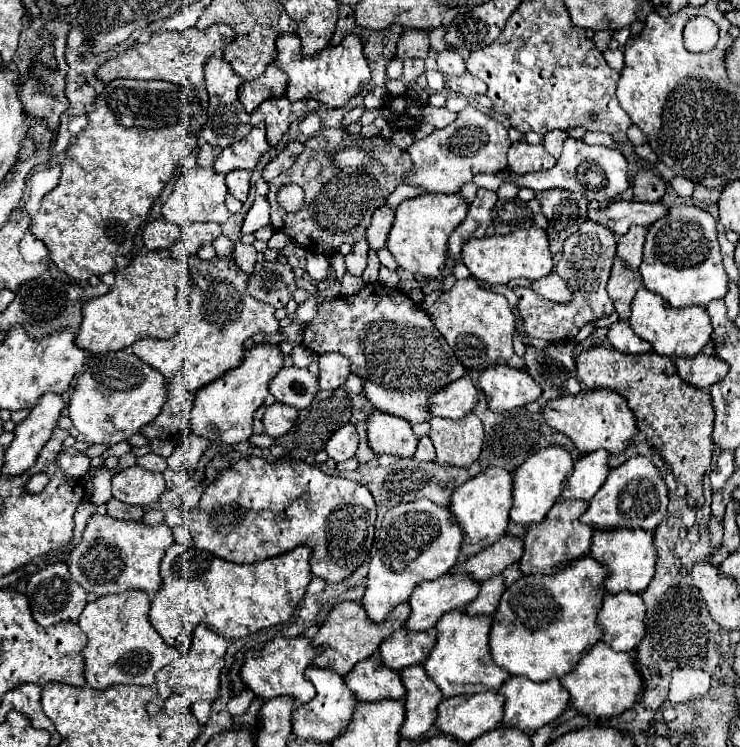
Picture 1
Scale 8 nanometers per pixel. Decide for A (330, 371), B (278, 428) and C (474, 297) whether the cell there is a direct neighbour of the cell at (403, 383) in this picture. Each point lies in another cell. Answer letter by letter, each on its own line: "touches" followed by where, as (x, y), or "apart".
A: touches (342, 356)
B: apart
C: touches (447, 342)

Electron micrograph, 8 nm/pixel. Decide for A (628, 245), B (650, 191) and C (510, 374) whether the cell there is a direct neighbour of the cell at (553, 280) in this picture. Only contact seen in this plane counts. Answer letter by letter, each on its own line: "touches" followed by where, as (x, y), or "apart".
A: apart
B: apart
C: apart

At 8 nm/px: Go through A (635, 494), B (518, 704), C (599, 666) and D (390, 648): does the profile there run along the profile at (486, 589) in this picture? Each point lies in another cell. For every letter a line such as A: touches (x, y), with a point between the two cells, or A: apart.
A: apart
B: apart
C: apart
D: apart

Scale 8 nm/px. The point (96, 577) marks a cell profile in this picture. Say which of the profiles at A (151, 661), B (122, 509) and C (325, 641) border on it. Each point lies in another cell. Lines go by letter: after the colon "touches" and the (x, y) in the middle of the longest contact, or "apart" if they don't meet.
A: touches (126, 590)
B: touches (122, 519)
C: apart

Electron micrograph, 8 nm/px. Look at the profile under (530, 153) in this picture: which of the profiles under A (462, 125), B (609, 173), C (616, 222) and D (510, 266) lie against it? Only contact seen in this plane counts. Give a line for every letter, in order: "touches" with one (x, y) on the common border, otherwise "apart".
A: touches (507, 156)
B: touches (533, 172)
C: apart
D: apart

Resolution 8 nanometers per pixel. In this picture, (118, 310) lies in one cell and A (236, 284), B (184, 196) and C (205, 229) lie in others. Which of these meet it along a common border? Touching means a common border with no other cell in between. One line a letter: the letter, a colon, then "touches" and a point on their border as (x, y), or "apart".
A: touches (185, 320)
B: apart
C: touches (177, 258)

